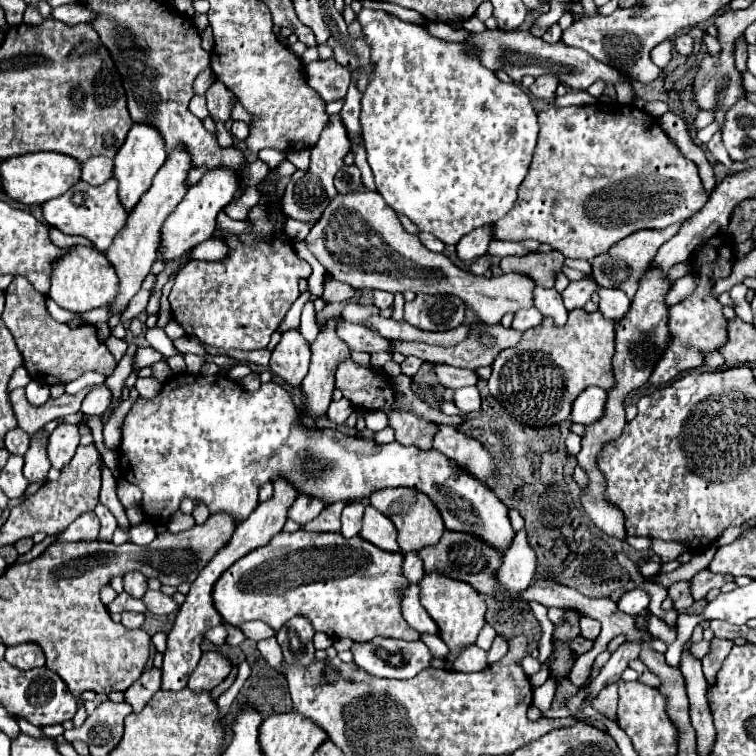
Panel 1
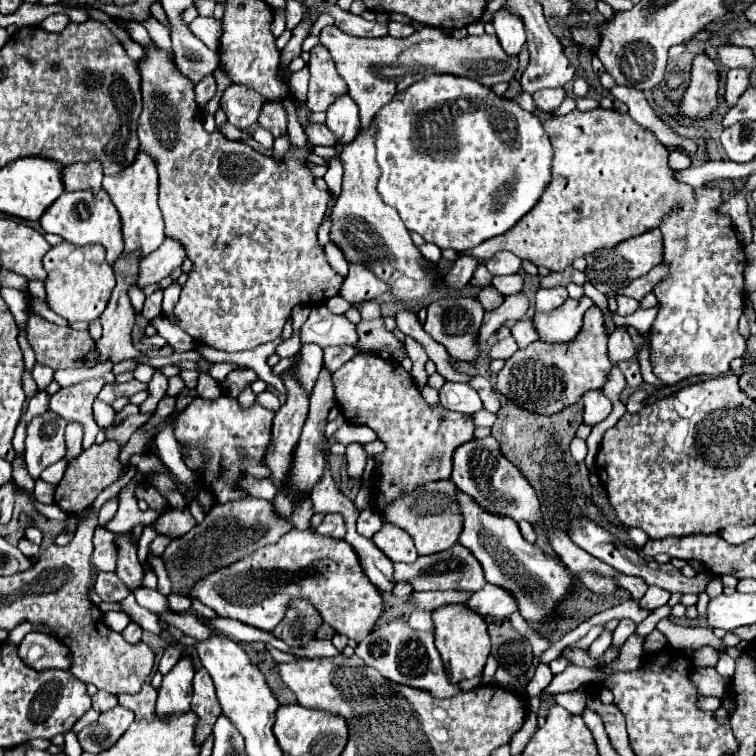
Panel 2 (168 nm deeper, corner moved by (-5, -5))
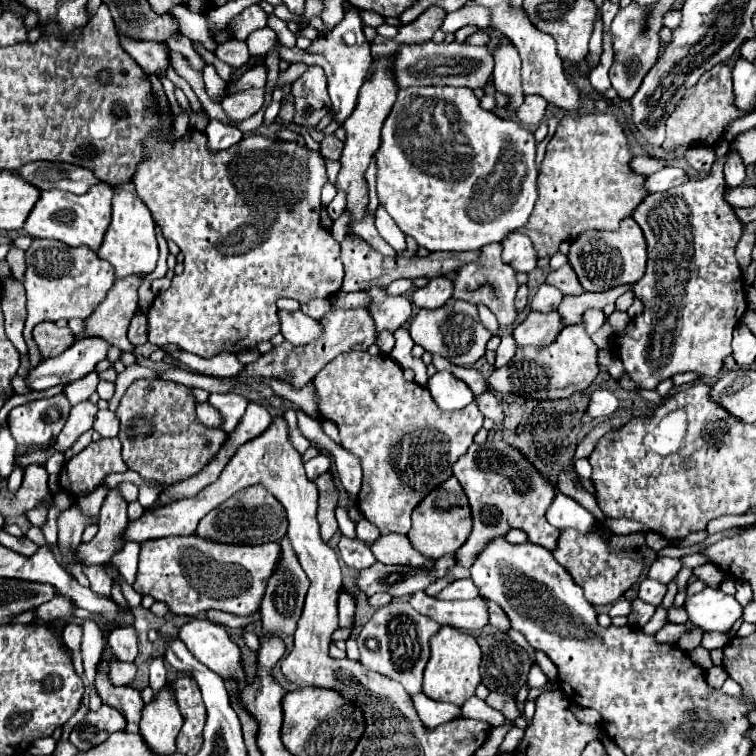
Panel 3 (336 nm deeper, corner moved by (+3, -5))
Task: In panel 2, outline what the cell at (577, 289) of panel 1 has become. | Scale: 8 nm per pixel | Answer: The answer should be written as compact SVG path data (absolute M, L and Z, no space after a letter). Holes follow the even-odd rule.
M585 296L581 300L567 298L557 310L553 312L535 312L533 314L533 326L539 334L541 342L553 344L553 342L569 342L575 338L581 330L583 314L593 306L593 302Z

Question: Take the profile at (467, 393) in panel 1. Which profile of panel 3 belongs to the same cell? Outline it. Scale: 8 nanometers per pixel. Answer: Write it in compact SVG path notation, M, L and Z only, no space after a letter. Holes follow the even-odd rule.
M437 372L435 376L431 376L427 388L429 388L435 404L441 410L449 410L449 412L469 406L475 398L463 380L457 380L449 372Z

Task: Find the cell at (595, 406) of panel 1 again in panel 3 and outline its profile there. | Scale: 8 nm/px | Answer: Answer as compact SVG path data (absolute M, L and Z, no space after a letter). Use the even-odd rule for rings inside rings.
M593 390L591 400L587 406L587 416L593 418L595 422L603 422L615 414L619 408L619 400L609 392L609 390Z

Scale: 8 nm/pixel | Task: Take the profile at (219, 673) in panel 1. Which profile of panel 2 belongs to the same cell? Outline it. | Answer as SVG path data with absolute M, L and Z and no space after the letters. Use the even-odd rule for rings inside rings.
M197 670L195 678L193 678L193 700L191 700L191 710L197 714L197 726L195 726L195 736L193 742L197 746L201 746L209 734L211 728L215 724L215 720L221 714L221 706L217 702L215 696L215 686L211 682L211 676L207 674L207 670Z

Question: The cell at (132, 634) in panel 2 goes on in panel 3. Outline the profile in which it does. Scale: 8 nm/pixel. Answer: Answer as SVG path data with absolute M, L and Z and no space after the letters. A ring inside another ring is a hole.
M119 626L111 630L111 634L107 636L107 644L123 662L133 662L137 656L137 634L133 626Z

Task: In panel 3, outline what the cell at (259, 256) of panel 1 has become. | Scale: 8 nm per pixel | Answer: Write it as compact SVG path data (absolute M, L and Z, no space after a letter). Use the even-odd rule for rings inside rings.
M151 92L149 100L147 100L147 112L159 118L159 130L155 130L155 134L147 134L147 138L143 140L143 162L137 166L137 172L133 176L135 188L139 198L147 204L147 208L153 214L153 220L157 222L157 226L163 232L165 240L175 242L181 248L183 254L183 274L175 276L171 282L171 288L157 294L147 320L149 320L149 342L155 346L163 346L167 342L177 344L181 350L203 356L203 358L211 358L219 352L241 352L241 350L253 350L257 348L259 342L271 340L277 332L279 332L279 314L277 314L277 300L279 298L293 298L301 304L315 300L315 298L329 298L335 292L339 292L341 282L343 282L343 264L340 258L340 244L331 238L329 230L319 228L319 200L321 200L321 186L327 182L327 174L325 174L325 162L319 154L311 152L309 148L299 146L297 142L271 142L265 136L257 136L251 134L247 138L243 138L241 142L237 142L235 146L231 146L231 150L223 150L219 154L211 154L211 150L207 150L207 136L203 132L197 130L187 130L183 138L171 142L173 136L173 110L169 106L169 110L161 110L159 106L159 98L155 92Z

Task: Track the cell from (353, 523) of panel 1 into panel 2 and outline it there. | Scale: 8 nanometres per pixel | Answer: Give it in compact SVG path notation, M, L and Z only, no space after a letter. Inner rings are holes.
M367 508L367 510L363 510L361 516L359 516L357 530L359 530L361 536L371 538L373 534L377 534L377 532L381 530L381 524L383 524L383 522L381 522L381 516L379 516L373 508Z

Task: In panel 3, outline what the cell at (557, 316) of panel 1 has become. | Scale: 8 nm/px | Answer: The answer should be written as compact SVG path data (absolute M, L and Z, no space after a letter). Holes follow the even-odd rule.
M541 284L537 294L531 300L531 310L537 312L551 312L559 308L559 302L563 300L563 294L559 294L559 290L555 290L549 284Z

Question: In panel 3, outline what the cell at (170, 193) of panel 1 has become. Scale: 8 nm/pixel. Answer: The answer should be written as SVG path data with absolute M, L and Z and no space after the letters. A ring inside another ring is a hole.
M79 338L79 342L75 342L63 354L41 360L39 366L31 370L27 386L31 390L47 390L57 384L85 378L89 372L95 370L97 362L107 358L109 348L111 346L107 346L103 338Z

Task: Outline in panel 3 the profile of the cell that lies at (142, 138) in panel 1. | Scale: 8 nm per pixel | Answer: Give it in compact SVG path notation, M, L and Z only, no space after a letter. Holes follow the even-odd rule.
M125 182L125 186L113 188L113 218L111 218L109 230L103 238L103 244L97 254L99 254L99 258L107 260L115 268L117 278L153 272L155 262L159 258L155 222L151 218L151 212L147 210L147 206L143 202L139 202L133 182Z

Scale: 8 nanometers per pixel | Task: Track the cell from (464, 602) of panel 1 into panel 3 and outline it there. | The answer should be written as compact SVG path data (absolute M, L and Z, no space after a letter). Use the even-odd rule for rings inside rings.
M441 626L437 634L431 638L431 658L425 668L425 680L423 680L423 694L441 700L441 702L453 702L461 706L479 684L479 666L481 666L481 650L477 640L467 634L459 632L453 626Z

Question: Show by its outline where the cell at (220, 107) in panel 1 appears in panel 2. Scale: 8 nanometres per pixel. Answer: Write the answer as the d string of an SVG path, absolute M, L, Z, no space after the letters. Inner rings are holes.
M243 84L229 86L221 96L221 106L227 114L227 120L243 130L257 122L263 102L265 100L257 90L251 90Z

